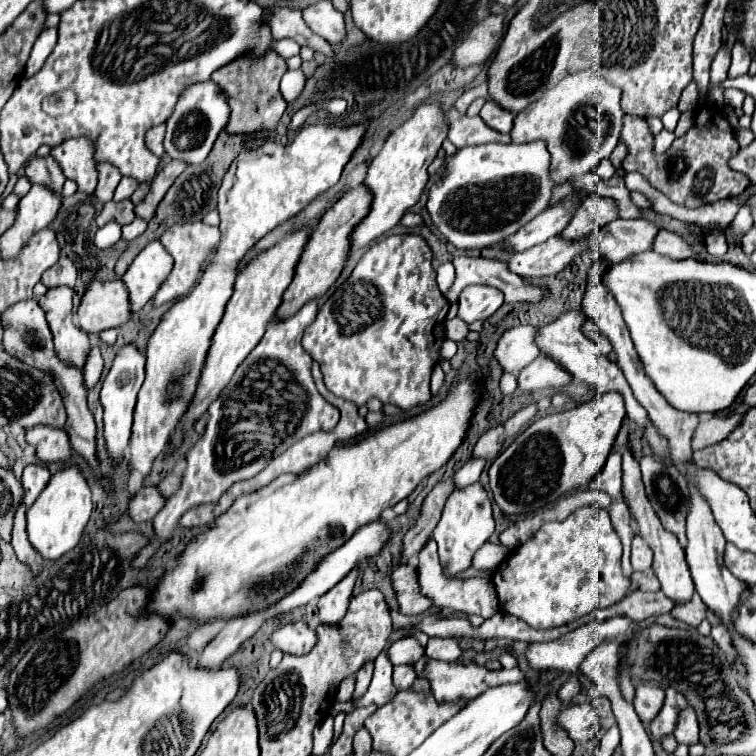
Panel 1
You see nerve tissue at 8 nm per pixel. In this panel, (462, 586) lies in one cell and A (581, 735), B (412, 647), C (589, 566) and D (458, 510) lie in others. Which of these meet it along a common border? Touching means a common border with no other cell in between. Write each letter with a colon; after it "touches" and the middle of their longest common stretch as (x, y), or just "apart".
A: apart
B: apart
C: touches (496, 593)
D: touches (439, 556)

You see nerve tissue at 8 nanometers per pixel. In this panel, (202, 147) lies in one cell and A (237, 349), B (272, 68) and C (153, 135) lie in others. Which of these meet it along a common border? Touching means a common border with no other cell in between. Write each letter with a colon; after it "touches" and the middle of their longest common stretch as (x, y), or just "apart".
A: apart
B: touches (226, 100)
C: touches (163, 139)

